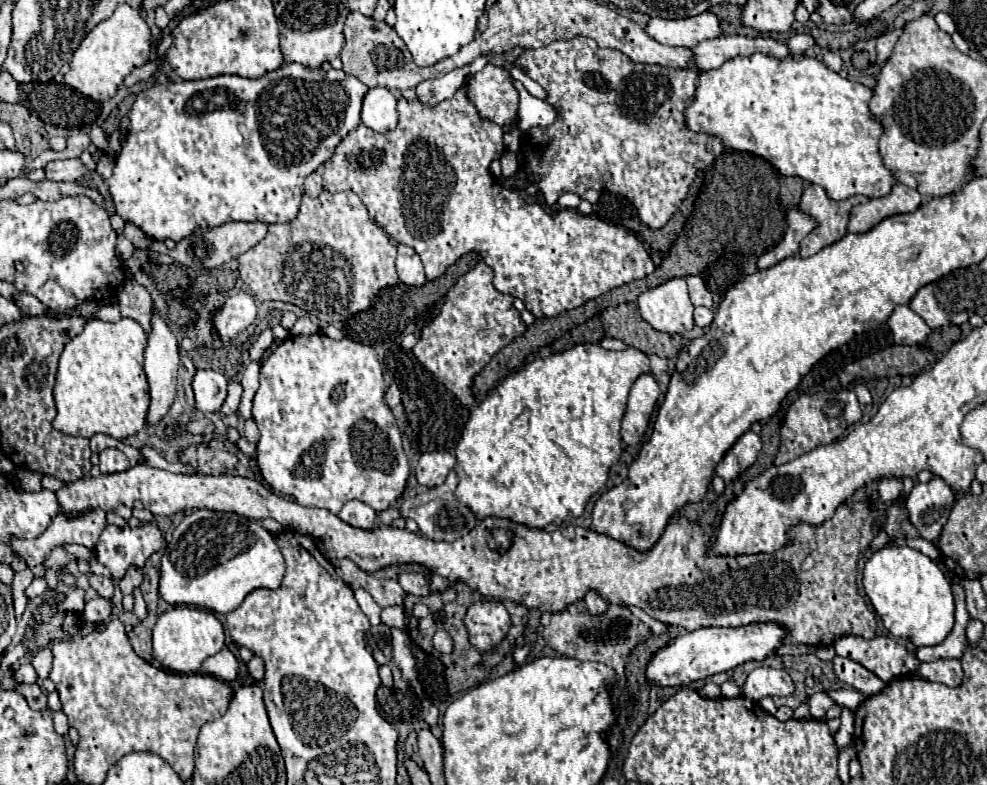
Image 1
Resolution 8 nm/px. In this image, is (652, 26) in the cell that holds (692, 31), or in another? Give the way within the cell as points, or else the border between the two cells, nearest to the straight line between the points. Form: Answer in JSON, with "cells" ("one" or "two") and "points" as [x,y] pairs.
{"cells":"one","points":[[671,29]]}

